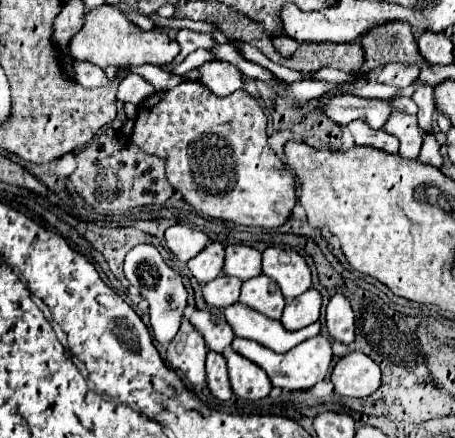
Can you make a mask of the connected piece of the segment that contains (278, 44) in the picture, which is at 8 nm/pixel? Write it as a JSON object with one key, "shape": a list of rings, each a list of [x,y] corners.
{"shape":[[[285,34],[275,36],[275,38],[273,38],[273,46],[275,46],[275,50],[277,50],[281,56],[285,56],[285,58],[289,58],[289,56],[297,50],[297,42],[295,42],[293,38],[285,36]]]}

